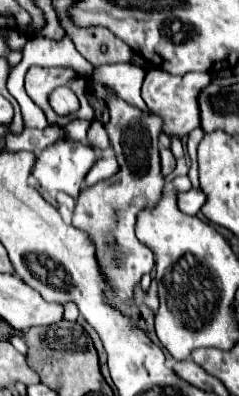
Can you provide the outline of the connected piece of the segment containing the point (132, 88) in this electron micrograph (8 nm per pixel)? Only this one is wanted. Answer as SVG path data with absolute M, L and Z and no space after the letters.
M103 64L93 70L93 78L97 82L101 82L103 86L111 86L119 94L119 98L149 114L151 110L143 104L143 98L141 98L143 76L145 76L145 70L133 64Z

